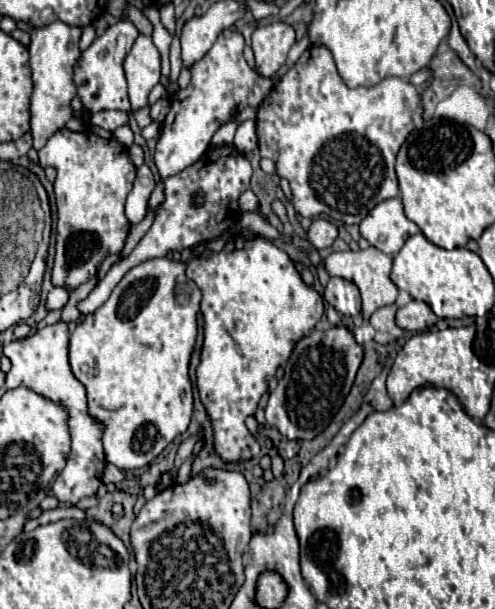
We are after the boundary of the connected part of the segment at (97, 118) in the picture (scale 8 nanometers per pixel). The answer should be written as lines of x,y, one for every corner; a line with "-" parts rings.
99,111
99,113
93,113
89,121
91,121
91,125
103,127
107,131
115,131
117,127
127,123
127,113
123,113
123,111

